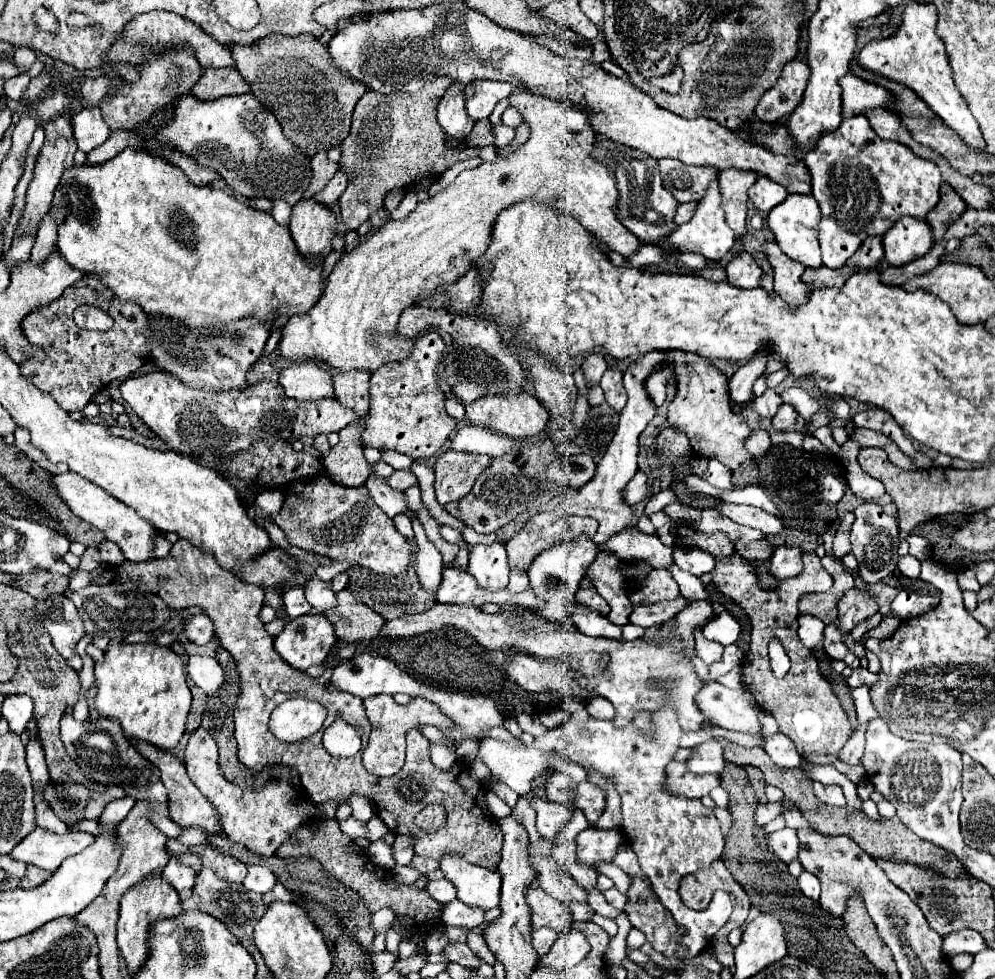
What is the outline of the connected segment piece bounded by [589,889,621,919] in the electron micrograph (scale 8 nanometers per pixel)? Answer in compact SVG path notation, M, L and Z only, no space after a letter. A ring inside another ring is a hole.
M593 889L591 893L589 893L589 905L591 905L591 909L597 913L597 915L603 915L603 917L609 917L609 919L615 919L621 911L619 909L615 909L615 907L611 907L609 903L607 903L607 899L603 897L603 893L599 891L599 889Z

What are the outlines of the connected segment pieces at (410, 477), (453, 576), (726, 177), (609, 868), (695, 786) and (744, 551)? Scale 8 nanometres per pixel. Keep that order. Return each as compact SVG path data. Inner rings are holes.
M396 470L391 478L387 479L387 483L393 489L405 491L407 487L415 485L415 475L411 471Z
M443 569L443 581L437 589L437 603L451 603L451 605L475 605L479 607L481 603L515 603L521 607L529 607L533 609L535 605L539 605L539 601L535 601L531 589L513 595L507 589L499 591L499 593L489 593L489 591L479 591L479 587L475 585L475 579L471 577L471 573L467 571L457 571L457 569Z
M727 169L719 173L719 187L723 197L723 211L725 219L735 231L737 239L745 231L745 217L747 217L747 189L755 183L759 175L755 171L741 171L741 169Z
M601 863L601 867L597 867L597 869L599 869L599 873L607 875L607 877L615 883L615 887L617 887L619 891L627 893L627 889L629 889L629 877L627 877L625 871L621 871L621 869L619 869L617 865L613 865L613 863Z
M673 761L669 767L669 783L671 783L671 793L679 793L689 799L701 799L721 783L721 775L715 775L715 773L697 775L697 773L691 773L685 767L685 763Z
M751 541L751 543L735 543L735 551L745 559L745 561L767 561L773 555L773 547L765 541Z

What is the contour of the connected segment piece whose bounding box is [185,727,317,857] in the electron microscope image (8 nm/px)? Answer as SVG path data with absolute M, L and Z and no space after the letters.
M199 727L191 737L189 745L185 749L185 767L189 779L195 783L195 787L203 793L203 797L219 811L223 817L223 829L229 839L233 839L239 845L245 845L249 851L257 855L273 855L277 847L293 833L299 825L317 821L311 807L313 803L307 799L305 791L291 787L285 781L269 781L263 789L247 789L229 783L221 773L217 765L217 743L203 727Z

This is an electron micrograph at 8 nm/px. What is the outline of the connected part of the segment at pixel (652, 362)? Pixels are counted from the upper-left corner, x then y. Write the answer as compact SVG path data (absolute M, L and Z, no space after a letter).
M657 351L657 353L647 353L643 355L641 361L635 361L633 365L629 365L629 369L623 375L623 385L627 391L627 407L621 413L619 419L619 429L607 449L607 453L603 455L601 463L597 465L597 473L595 477L583 485L583 489L577 491L575 497L571 497L567 503L563 503L557 509L559 517L565 515L585 515L585 517L593 517L599 521L599 529L593 537L593 543L601 545L603 541L607 541L609 537L623 533L623 531L631 531L637 527L637 523L633 521L633 509L631 505L627 505L623 493L625 493L625 485L629 483L629 479L637 473L637 455L639 455L639 435L643 433L643 429L649 425L649 421L655 417L655 405L651 403L647 391L645 391L645 377L651 375L663 361L665 351Z

